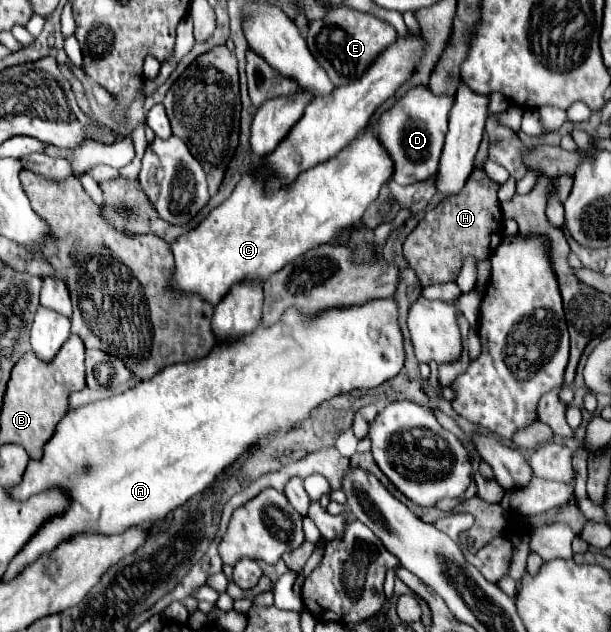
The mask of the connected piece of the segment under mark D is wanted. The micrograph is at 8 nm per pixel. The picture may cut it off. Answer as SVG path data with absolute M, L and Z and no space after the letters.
M427 85L411 87L391 109L379 115L377 121L377 139L387 149L393 161L393 181L399 185L409 185L417 181L425 181L435 175L439 157L443 151L449 113L453 109L453 95L435 95Z

